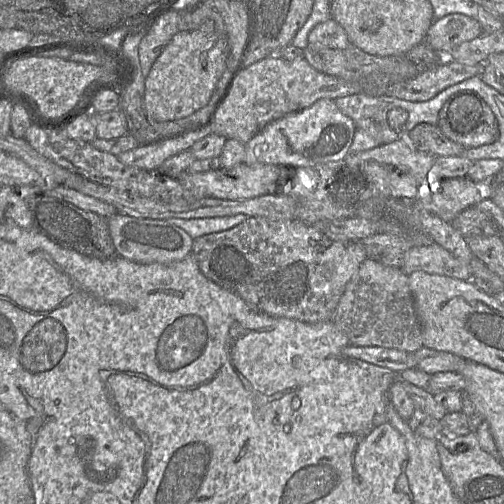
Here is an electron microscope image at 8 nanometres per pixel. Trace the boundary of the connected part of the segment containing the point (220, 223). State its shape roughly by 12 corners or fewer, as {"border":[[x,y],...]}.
{"border":[[245,214],[208,218],[170,218],[193,239],[229,230]]}

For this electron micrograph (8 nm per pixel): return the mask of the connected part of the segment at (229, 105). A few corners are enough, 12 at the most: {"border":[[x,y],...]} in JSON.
{"border":[[303,55],[239,72],[211,131],[246,144],[272,121],[361,91]]}

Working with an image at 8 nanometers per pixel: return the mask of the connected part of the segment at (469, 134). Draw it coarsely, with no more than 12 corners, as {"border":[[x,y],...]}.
{"border":[[474,91],[439,112],[442,133],[465,149],[496,142],[498,121]]}

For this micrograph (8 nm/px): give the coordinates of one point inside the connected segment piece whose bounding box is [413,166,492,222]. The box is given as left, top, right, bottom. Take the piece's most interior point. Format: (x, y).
(446, 198)

